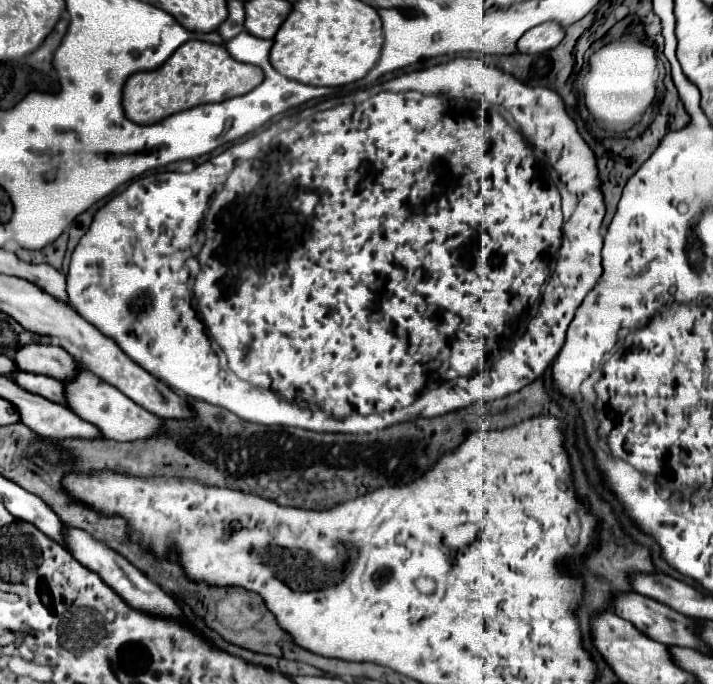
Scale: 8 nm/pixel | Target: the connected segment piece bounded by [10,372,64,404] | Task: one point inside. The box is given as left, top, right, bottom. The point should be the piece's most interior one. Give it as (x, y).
(44, 386)

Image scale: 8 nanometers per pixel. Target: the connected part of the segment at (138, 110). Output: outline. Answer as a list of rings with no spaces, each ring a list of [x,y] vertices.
[[[190,40],[182,44],[158,70],[136,72],[124,86],[124,112],[136,124],[156,124],[176,112],[222,102],[254,90],[264,80],[264,72],[258,66],[250,66],[234,60],[224,46]]]

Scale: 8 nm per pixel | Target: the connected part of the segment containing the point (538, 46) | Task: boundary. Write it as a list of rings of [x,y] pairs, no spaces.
[[[544,22],[532,30],[528,30],[518,40],[518,50],[522,54],[542,54],[554,50],[564,38],[564,28],[558,22]]]

